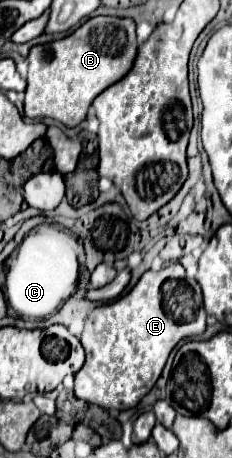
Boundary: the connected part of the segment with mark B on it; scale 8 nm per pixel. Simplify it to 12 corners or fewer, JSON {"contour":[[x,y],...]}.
{"contour":[[135,21],[29,51],[25,117],[79,125],[133,67]]}

